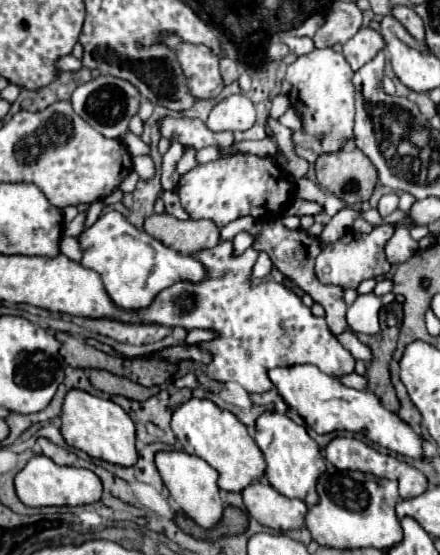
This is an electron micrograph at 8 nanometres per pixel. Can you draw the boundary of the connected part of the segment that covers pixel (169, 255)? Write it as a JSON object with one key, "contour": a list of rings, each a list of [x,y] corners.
{"contour":[[[117,210],[105,212],[91,228],[79,236],[79,242],[83,250],[81,264],[101,276],[109,298],[123,310],[139,310],[149,306],[163,288],[171,286],[177,280],[201,282],[207,276],[205,266],[195,258],[179,254],[159,240],[151,238],[145,230],[135,228]]]}

